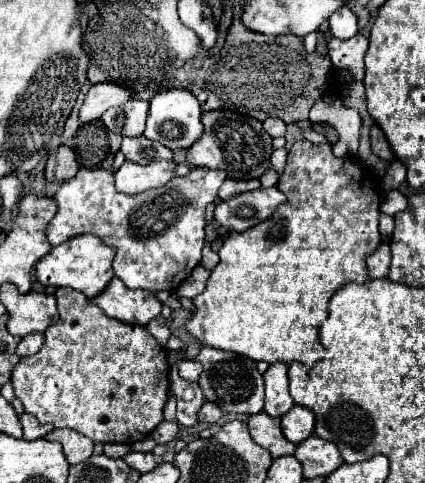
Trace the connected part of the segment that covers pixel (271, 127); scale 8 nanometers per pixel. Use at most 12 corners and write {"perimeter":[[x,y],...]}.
{"perimeter":[[276,117],[262,125],[270,137],[284,137],[286,123]]}

